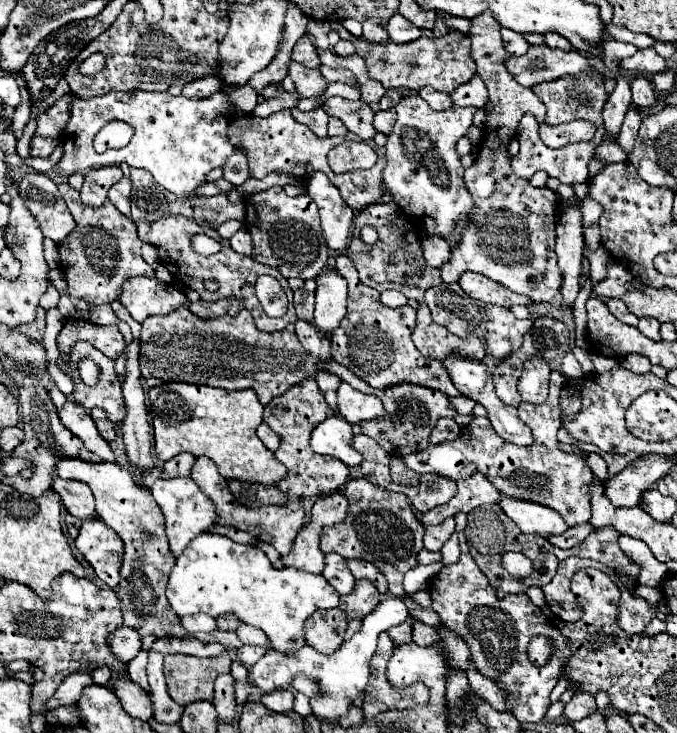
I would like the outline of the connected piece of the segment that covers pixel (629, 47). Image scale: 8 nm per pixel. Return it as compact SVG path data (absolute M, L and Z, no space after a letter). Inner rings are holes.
M604 37L602 49L604 49L604 65L606 65L612 73L618 71L618 59L630 57L639 50L639 48L630 43L614 41L612 37Z

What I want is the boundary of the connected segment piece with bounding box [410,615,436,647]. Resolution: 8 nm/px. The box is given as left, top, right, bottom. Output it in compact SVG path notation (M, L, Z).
M414 615L410 616L412 619L414 619L412 632L413 642L424 647L426 647L426 645L432 645L432 643L436 641L436 631L434 631L434 627L420 623L420 621L418 621Z

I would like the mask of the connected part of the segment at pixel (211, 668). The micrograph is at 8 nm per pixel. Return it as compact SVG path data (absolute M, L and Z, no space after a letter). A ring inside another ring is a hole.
M230 653L218 657L190 657L190 655L166 655L164 677L168 695L182 707L194 701L212 701L214 679L220 673L230 673Z

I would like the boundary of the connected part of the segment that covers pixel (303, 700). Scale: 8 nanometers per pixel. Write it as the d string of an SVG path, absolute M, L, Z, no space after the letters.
M296 693L296 697L294 697L294 711L296 711L298 715L302 715L302 717L312 715L312 707L310 707L308 697L304 697L304 695Z

